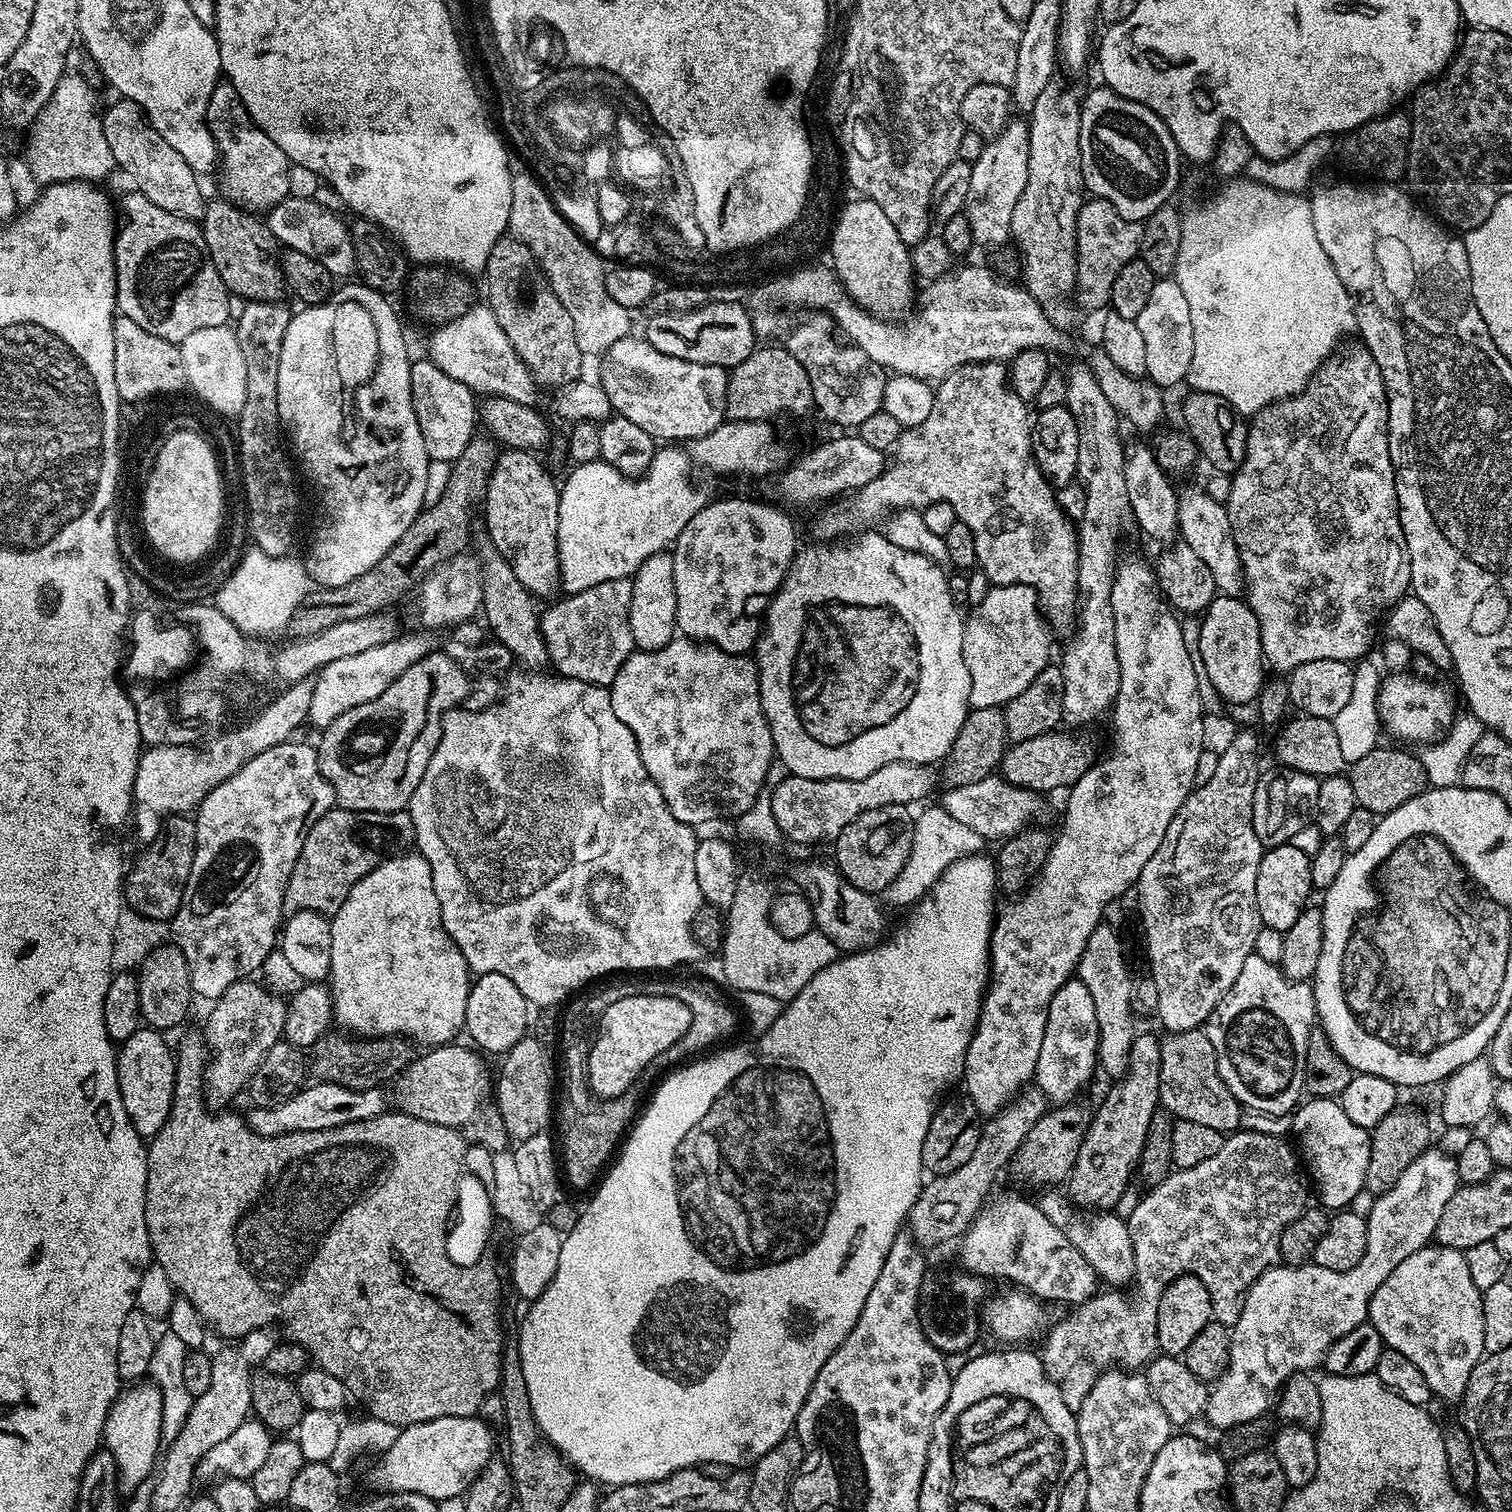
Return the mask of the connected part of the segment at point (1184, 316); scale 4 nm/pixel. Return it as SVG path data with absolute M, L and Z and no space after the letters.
M1158 278L1142 314L1135 320L1146 345L1146 376L1161 390L1188 379L1190 362L1194 362L1194 326L1190 326L1190 305L1182 295L1182 286L1174 278Z

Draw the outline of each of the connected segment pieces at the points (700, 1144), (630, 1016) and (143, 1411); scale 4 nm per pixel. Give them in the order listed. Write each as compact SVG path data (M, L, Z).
M977 854L955 860L938 878L938 882L928 891L927 896L911 905L910 911L907 913L907 915L909 914L908 920L902 921L896 929L893 927L890 935L883 942L875 944L863 952L849 952L841 955L834 962L830 962L830 966L818 970L818 974L814 974L814 978L810 978L810 982L806 982L806 986L802 986L798 995L783 1005L783 1012L778 1020L765 1033L750 1042L753 1044L744 1044L741 1048L721 1047L716 1050L721 1050L721 1052L713 1051L708 1054L713 1054L713 1056L708 1056L705 1060L696 1058L669 1071L655 1085L646 1107L639 1113L635 1123L631 1125L614 1163L607 1169L606 1175L599 1181L595 1191L591 1193L591 1195L593 1194L592 1201L586 1206L583 1205L574 1230L570 1230L561 1239L558 1270L554 1274L554 1278L550 1278L550 1282L540 1291L539 1296L527 1305L528 1313L520 1320L520 1341L518 1341L520 1365L524 1367L522 1378L526 1378L526 1390L530 1394L532 1418L536 1422L539 1435L547 1440L581 1477L600 1486L619 1486L658 1482L678 1470L695 1468L704 1462L751 1466L762 1458L762 1454L766 1454L771 1448L778 1446L778 1442L789 1439L790 1433L795 1429L798 1414L806 1402L806 1394L810 1394L810 1386L814 1386L814 1378L818 1378L818 1370L822 1370L822 1366L826 1366L830 1354L834 1354L834 1350L838 1350L838 1346L842 1346L846 1334L850 1334L850 1330L854 1330L854 1322L858 1322L858 1314L862 1314L862 1306L866 1306L866 1297L870 1294L868 1288L874 1286L874 1282L878 1278L876 1272L882 1270L882 1262L886 1262L886 1254L890 1254L890 1246L901 1235L900 1227L901 1230L905 1227L908 1212L919 1196L922 1177L926 1172L922 1160L922 1144L926 1139L926 1132L930 1128L934 1105L937 1103L936 1095L947 1084L952 1084L955 1080L957 1083L964 1075L966 1050L970 1046L970 1038L976 1029L976 1019L980 1017L984 994L988 991L990 979L988 951L992 941L992 926L998 911L998 899L996 900L996 892L998 893L997 865L991 859L988 861L986 857L987 855Z
M673 996L619 998L600 1016L589 1050L588 1085L602 1100L620 1098L662 1050L667 1050L689 1029L690 1010Z
M136 1382L125 1387L110 1406L104 1423L102 1444L106 1451L114 1454L120 1486L125 1493L134 1493L140 1484L153 1475L157 1467L158 1457L162 1452L162 1408L162 1394L151 1382Z

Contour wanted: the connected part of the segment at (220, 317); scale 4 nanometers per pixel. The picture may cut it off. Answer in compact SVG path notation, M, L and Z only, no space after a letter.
M132 190L129 193L124 200L124 216L122 212L122 223L116 234L116 307L119 315L130 318L130 322L138 322L138 326L142 326L142 330L150 330L150 334L158 334L158 338L166 338L166 342L178 345L186 338L190 338L190 334L195 334L197 330L210 330L210 326L228 324L227 300L230 293L210 258L210 250L206 246L203 227L195 220L187 220L184 217L179 217L178 214L170 214L169 211L162 210L138 191Z

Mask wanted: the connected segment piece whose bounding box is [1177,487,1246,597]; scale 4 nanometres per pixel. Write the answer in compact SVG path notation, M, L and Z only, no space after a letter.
M1203 487L1188 488L1179 493L1177 522L1179 539L1186 546L1190 546L1190 550L1194 550L1194 554L1198 554L1202 562L1206 562L1206 567L1216 583L1217 593L1239 597L1245 591L1246 585L1227 507L1214 502L1214 498L1210 498L1210 494Z

